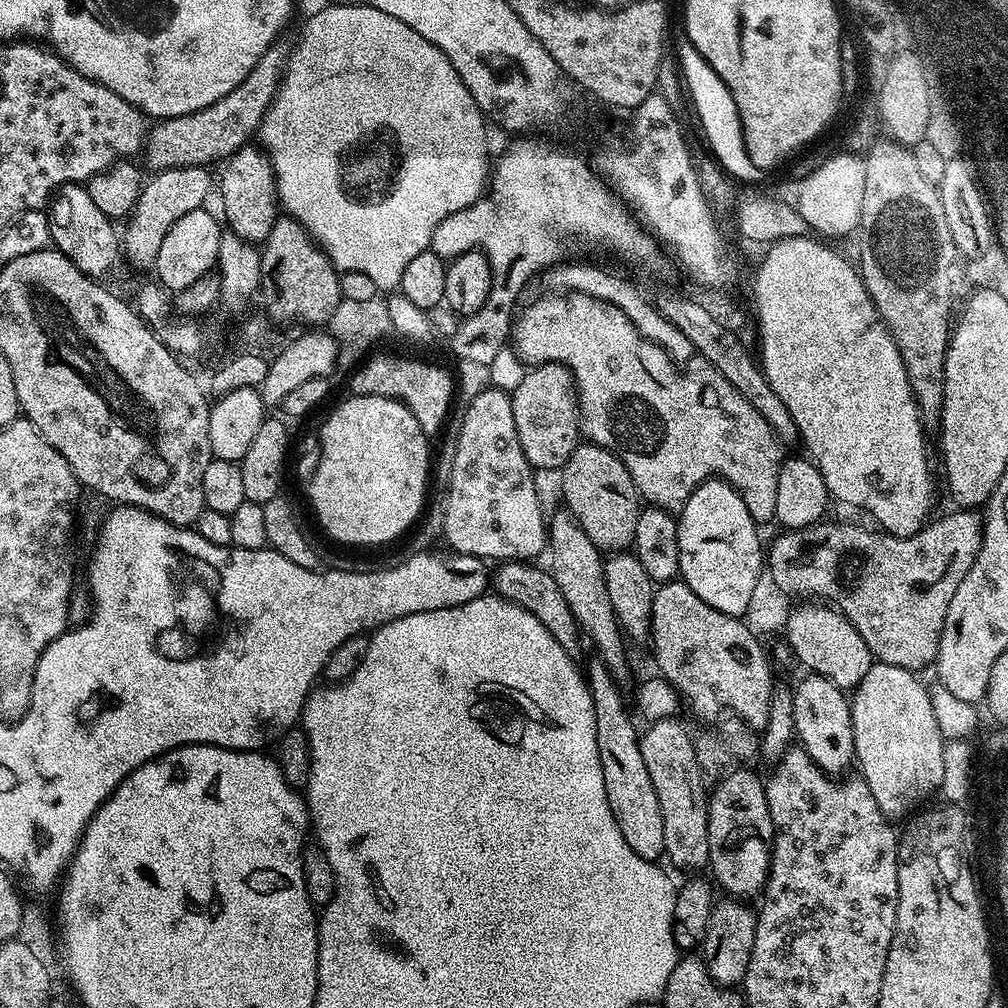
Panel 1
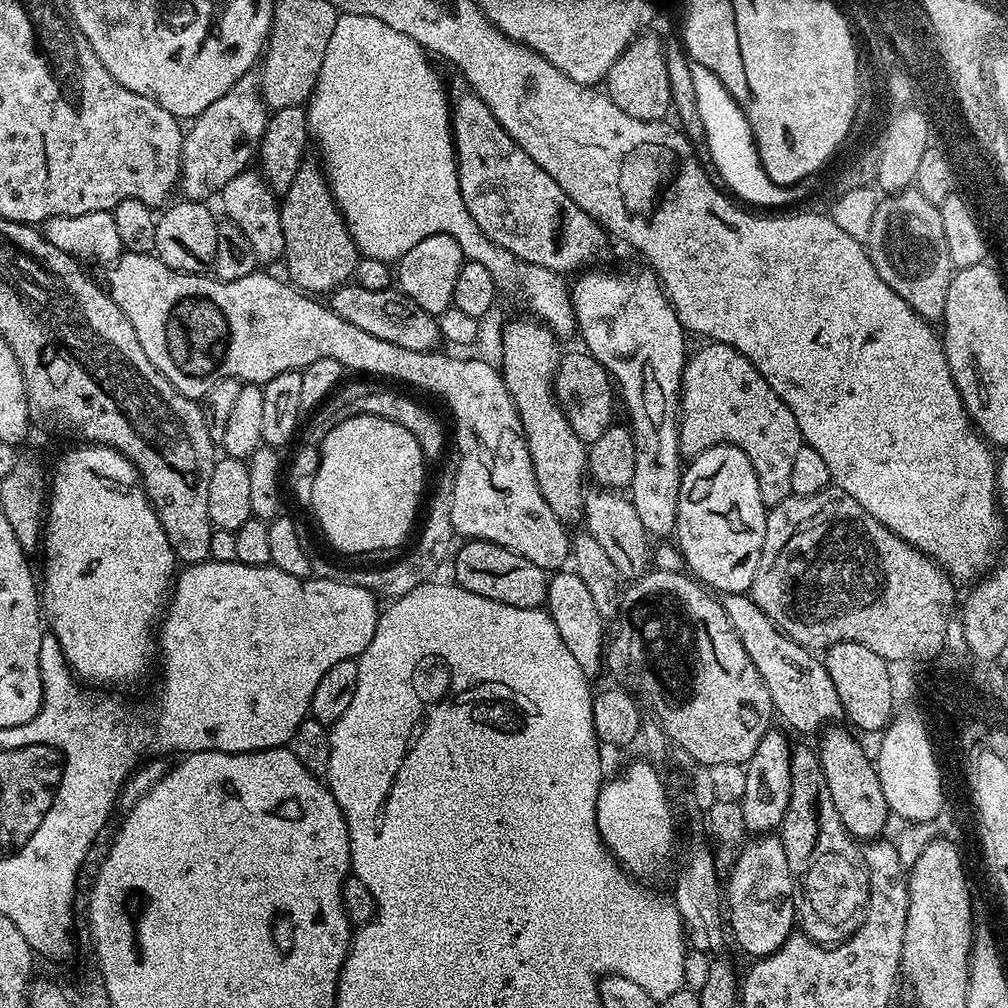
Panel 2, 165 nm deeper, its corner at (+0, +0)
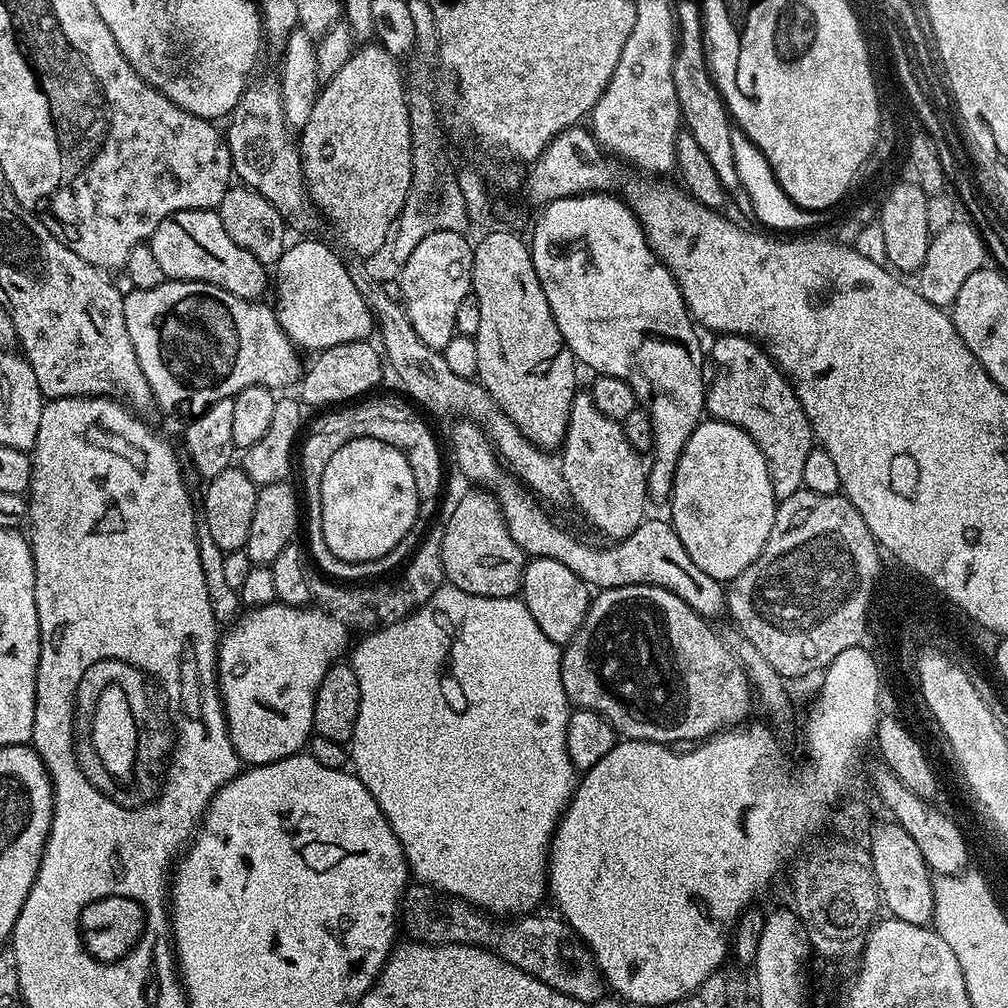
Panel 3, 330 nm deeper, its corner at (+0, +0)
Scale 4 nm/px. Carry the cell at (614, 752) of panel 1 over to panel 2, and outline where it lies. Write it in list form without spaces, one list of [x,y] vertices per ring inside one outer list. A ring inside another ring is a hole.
[[[575,570],[557,571],[549,579],[546,611],[548,617],[554,622],[562,642],[566,645],[566,650],[570,650],[574,662],[578,662],[578,670],[582,670],[582,674],[586,677],[595,678],[600,670],[602,672],[602,661],[605,659],[604,626],[606,626],[606,620],[594,606],[593,595],[590,594],[589,587],[582,582],[582,578]]]

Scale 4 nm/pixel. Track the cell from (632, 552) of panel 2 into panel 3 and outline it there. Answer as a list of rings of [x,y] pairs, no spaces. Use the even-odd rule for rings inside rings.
[[[577,391],[572,409],[570,410],[570,422],[564,435],[564,442],[558,455],[562,462],[562,472],[565,475],[569,492],[572,495],[571,503],[584,511],[584,516],[600,532],[612,536],[613,541],[625,540],[646,519],[644,512],[644,500],[648,495],[648,470],[646,460],[640,457],[641,453],[626,438],[623,423],[619,420],[606,418],[598,406],[594,406],[591,395],[587,391]]]

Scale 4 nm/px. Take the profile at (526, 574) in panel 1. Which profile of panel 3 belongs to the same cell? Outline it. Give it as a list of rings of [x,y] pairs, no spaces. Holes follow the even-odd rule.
[[[472,490],[452,508],[440,532],[442,570],[449,585],[482,598],[515,597],[524,583],[526,554],[514,542],[504,525],[504,515],[495,495],[488,490]]]

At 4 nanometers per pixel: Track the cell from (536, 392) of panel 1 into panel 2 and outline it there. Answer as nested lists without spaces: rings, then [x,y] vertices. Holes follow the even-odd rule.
[[[565,351],[561,355],[556,366],[556,375],[552,377],[552,392],[574,434],[582,441],[591,442],[602,438],[602,434],[606,434],[606,430],[613,427],[614,384],[608,371],[589,352],[579,351]]]

